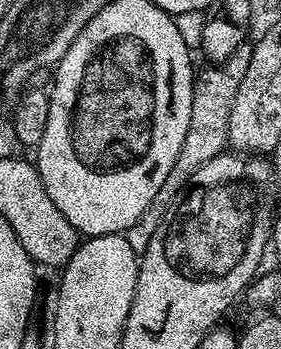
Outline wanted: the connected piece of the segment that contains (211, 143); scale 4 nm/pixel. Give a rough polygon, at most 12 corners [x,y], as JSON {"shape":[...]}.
{"shape":[[253,46],[196,75],[191,124],[157,198],[124,233],[144,254],[166,209],[226,153],[235,92]]}

